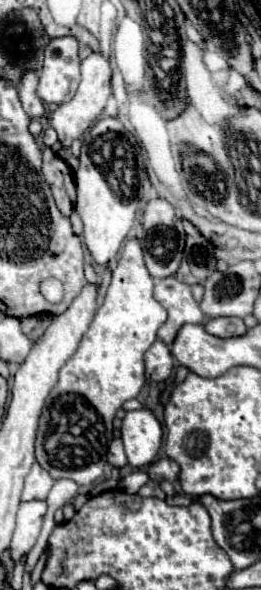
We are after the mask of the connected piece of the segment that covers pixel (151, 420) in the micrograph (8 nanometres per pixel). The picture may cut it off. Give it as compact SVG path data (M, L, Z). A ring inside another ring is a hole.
M147 407L127 411L123 417L121 439L129 465L147 467L155 461L155 455L163 443L163 427Z

